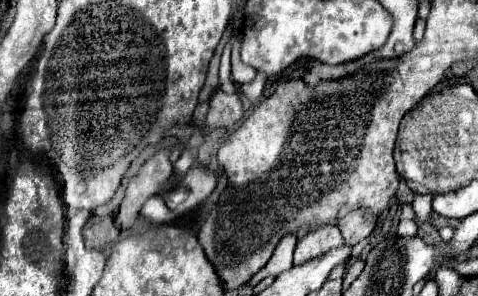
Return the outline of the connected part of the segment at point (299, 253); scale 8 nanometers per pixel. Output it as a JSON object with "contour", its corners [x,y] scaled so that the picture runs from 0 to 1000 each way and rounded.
{"contour":[[[678,760],[649,787],[640,787],[615,848],[615,895],[636,895],[636,882],[653,882],[657,868],[669,868],[674,855],[686,855],[699,834],[711,834],[720,821],[711,774],[703,760]]]}

